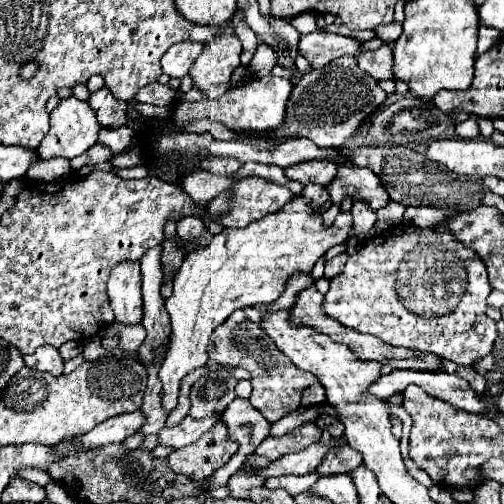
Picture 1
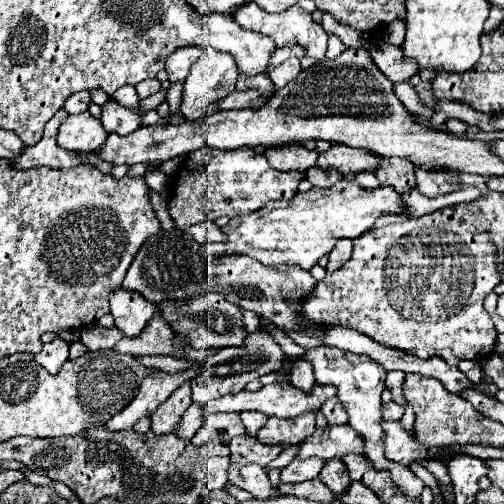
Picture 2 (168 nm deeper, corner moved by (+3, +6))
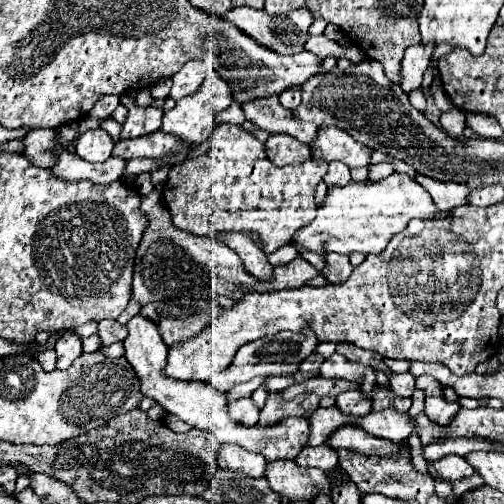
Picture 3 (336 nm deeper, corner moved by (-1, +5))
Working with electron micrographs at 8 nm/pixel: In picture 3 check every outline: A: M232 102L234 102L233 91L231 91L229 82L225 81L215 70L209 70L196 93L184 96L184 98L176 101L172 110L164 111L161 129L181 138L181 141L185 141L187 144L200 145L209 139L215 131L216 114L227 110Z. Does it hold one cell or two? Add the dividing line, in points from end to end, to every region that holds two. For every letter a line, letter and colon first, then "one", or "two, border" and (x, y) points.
A: one

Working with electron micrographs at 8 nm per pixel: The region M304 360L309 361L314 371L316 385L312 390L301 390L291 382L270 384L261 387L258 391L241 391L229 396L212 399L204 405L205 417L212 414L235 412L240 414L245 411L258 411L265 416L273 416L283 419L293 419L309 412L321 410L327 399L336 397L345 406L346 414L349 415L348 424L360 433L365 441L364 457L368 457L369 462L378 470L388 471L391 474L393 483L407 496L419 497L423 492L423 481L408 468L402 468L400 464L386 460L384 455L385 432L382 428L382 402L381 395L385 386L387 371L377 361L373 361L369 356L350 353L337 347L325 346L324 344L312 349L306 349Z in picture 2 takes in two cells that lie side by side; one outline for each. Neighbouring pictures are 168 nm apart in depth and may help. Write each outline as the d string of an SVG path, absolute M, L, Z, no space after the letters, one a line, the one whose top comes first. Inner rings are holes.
M324 344L312 349L306 349L304 360L309 361L314 371L316 383L329 384L337 387L337 398L345 406L346 414L349 415L348 424L360 433L365 441L364 457L368 457L369 462L378 470L388 471L391 474L393 483L407 496L419 497L423 492L423 481L408 468L402 468L400 464L386 460L384 455L385 432L382 428L382 402L381 395L385 386L387 371L377 361L373 361L369 356L350 353L337 347L325 346Z
M283 382L274 385L265 385L254 392L244 390L240 393L212 399L212 401L204 405L204 413L205 417L208 417L218 413L235 412L240 414L251 410L263 413L265 416L293 419L294 417L305 415L305 413L321 410L321 407L327 399L336 396L337 387L334 387L334 385L316 383L316 385L312 387L312 390L301 390L295 387L291 382Z

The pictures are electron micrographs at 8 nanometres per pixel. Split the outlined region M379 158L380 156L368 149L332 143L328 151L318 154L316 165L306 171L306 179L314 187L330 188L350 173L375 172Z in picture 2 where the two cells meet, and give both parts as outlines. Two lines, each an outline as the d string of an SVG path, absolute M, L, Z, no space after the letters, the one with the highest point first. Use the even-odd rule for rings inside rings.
M332 143L328 151L318 154L316 165L322 168L334 167L340 173L349 175L363 171L375 172L380 156L368 149L348 147L341 143Z
M314 165L306 171L306 179L308 179L314 187L330 188L337 181L344 179L344 173L340 173L337 168L322 168Z

